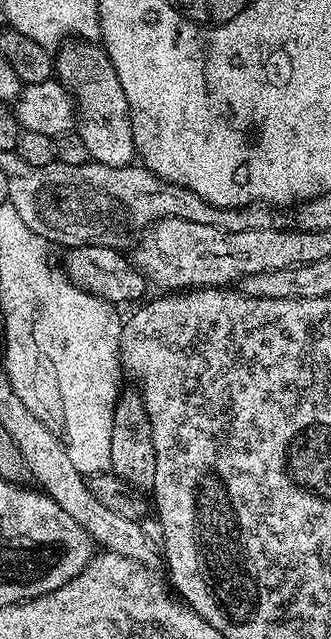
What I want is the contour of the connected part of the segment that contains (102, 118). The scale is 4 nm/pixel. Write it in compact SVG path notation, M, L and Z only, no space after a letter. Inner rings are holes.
M84 41L79 45L80 47L68 47L72 45L64 45L55 52L54 55L54 75L55 78L61 83L69 95L72 96L72 101L76 109L76 118L74 123L74 130L77 135L82 137L82 142L86 144L88 150L88 157L91 162L101 163L102 165L110 165L111 167L126 167L129 166L137 158L136 146L134 145L134 133L132 132L132 122L128 116L128 102L126 101L126 93L122 93L122 81L118 81L118 73L114 69L114 65L110 61L108 52L104 50L103 46L97 45L92 41Z

